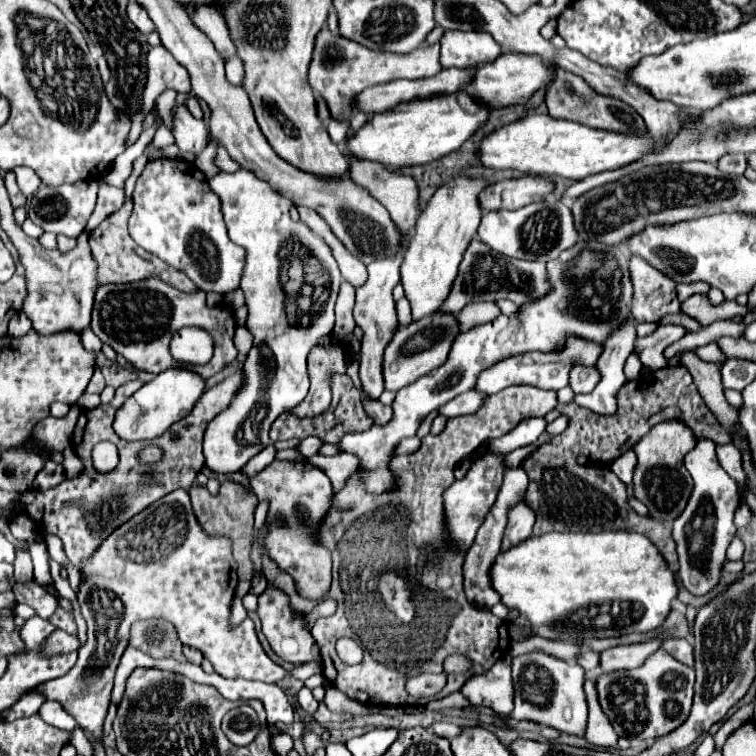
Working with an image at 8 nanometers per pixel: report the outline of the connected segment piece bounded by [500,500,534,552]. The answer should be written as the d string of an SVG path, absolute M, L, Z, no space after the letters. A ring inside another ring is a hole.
M518 504L518 508L512 508L510 510L510 516L508 516L508 526L506 526L506 532L504 532L504 540L502 540L502 552L510 550L512 546L520 544L522 540L530 538L532 536L532 526L534 526L534 512L524 504Z

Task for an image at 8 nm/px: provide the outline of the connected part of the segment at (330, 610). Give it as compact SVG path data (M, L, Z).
M324 598L323 600L319 601L317 606L313 609L310 615L306 616L306 629L310 630L317 619L322 617L328 617L335 613L337 609L337 603L332 598Z

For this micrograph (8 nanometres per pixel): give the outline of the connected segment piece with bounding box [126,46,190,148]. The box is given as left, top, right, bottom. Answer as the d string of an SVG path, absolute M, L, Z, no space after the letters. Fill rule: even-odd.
M164 46L150 48L150 52L146 56L146 64L148 64L148 80L146 80L146 88L142 94L142 110L140 110L140 114L132 116L126 148L139 138L144 118L152 110L152 102L156 100L158 94L162 94L168 88L176 90L178 94L190 92L190 76L186 72L186 68L180 66Z

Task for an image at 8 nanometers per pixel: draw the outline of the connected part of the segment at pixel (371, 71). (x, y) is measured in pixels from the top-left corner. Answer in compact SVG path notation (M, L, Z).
M322 28L316 40L314 58L310 62L308 80L310 86L326 100L330 116L334 120L350 120L352 112L356 110L356 96L374 84L384 84L396 78L428 78L442 70L440 62L440 46L420 46L418 50L406 54L406 56L394 56L386 52L370 52L368 48L362 48L360 44L354 44L352 40L342 40L338 34L332 34L328 28Z

